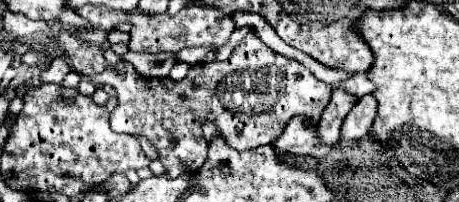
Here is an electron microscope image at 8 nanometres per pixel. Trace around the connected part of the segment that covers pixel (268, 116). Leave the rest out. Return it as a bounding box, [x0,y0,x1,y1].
[52,31,332,179]

